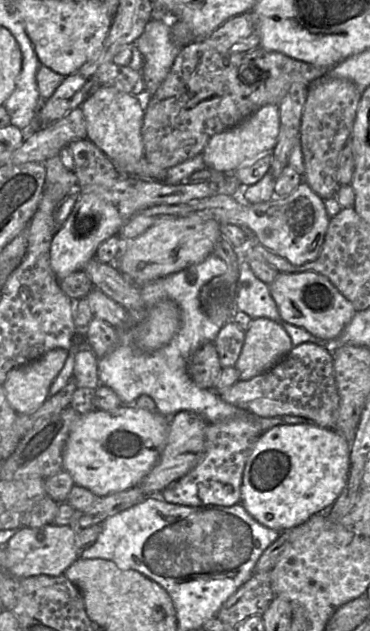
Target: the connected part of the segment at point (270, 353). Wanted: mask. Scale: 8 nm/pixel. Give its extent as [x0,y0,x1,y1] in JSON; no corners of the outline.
[236,318,293,380]

